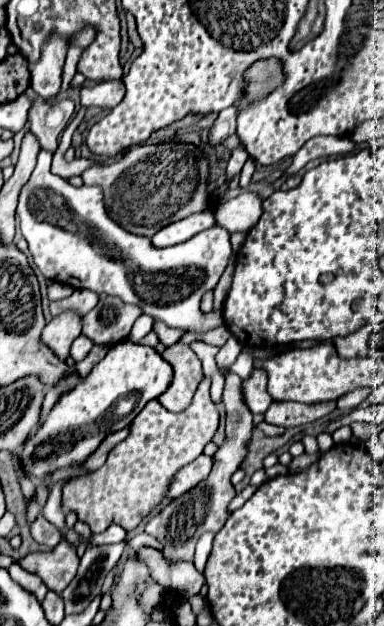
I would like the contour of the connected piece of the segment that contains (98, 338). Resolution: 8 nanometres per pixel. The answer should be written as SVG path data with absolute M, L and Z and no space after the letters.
M106 297L82 317L82 333L98 345L116 345L130 335L134 321L142 315L140 307L132 307L116 297Z

